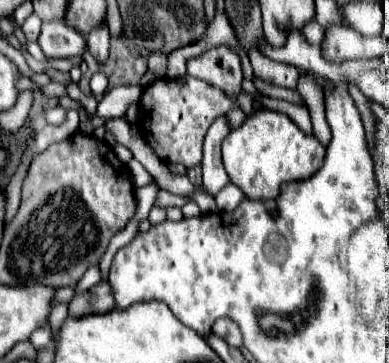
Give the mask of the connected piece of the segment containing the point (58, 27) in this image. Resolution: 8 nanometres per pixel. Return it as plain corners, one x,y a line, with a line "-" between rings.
51,20
41,26
39,46
47,58
69,58
81,56
87,50
87,40
79,36
71,26
63,20

